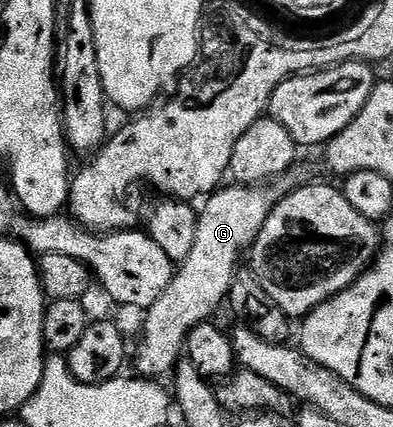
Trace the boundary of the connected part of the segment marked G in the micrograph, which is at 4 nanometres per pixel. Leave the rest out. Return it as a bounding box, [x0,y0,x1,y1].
[133,175,292,379]

